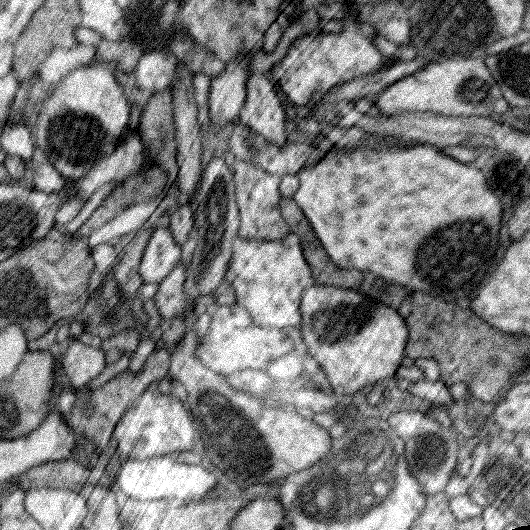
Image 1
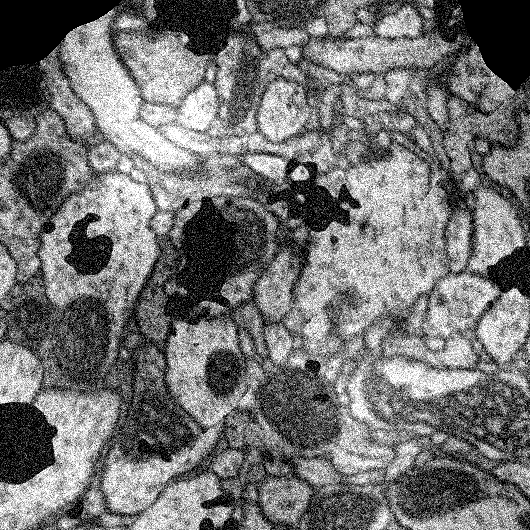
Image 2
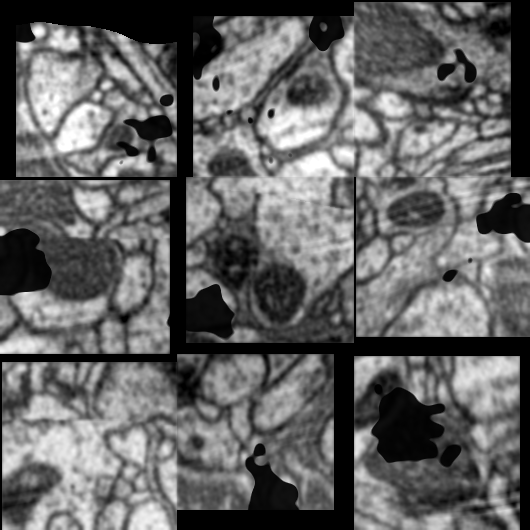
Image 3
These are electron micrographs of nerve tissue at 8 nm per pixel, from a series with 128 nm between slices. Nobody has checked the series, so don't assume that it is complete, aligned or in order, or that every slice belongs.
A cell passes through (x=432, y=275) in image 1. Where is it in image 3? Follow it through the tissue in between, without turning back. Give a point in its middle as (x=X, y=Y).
(x=314, y=230)

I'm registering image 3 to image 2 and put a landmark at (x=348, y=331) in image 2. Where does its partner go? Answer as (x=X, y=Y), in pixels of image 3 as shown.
(x=485, y=375)

